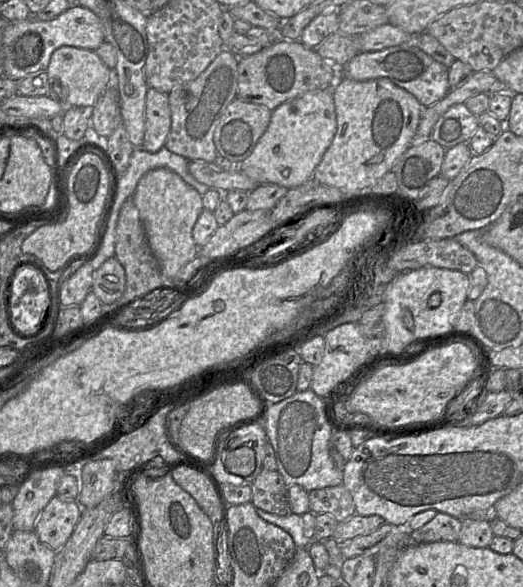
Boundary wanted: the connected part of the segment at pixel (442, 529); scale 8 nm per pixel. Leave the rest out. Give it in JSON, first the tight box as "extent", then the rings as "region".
{"extent":[410,512,461,543],"region":[[[438,512],[422,527],[410,531],[410,541],[413,543],[458,541],[461,521],[460,518]]]}

